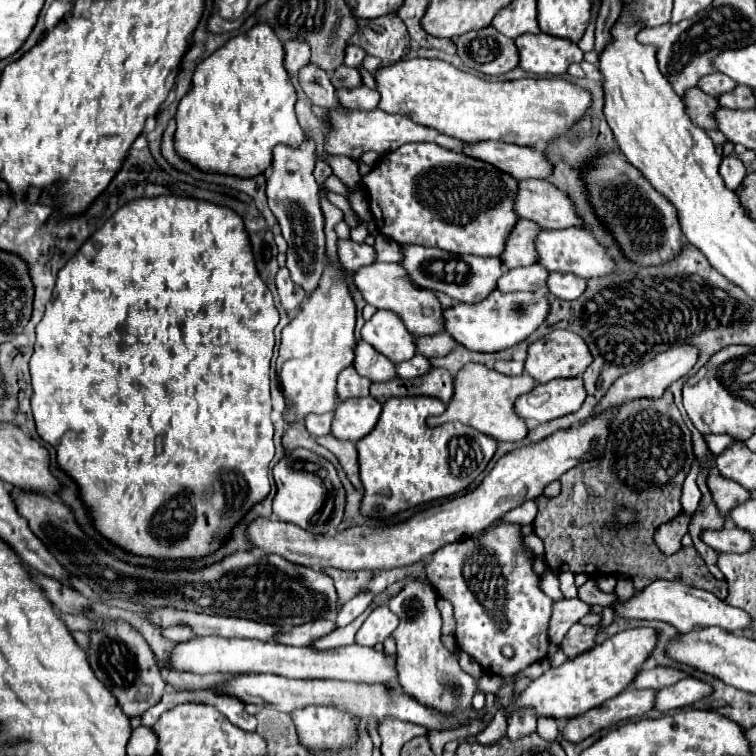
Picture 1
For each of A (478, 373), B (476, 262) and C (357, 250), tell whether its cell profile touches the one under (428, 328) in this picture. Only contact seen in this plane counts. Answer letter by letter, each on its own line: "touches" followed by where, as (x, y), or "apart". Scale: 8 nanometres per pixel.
A: apart
B: touches (412, 281)
C: touches (365, 265)

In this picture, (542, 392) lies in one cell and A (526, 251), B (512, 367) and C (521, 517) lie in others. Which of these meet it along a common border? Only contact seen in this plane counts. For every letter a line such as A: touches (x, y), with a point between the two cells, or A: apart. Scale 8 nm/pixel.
A: apart
B: apart
C: apart

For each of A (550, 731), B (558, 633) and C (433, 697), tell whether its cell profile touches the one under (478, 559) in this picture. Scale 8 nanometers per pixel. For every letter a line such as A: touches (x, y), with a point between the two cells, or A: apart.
A: apart
B: touches (549, 622)
C: touches (494, 674)

